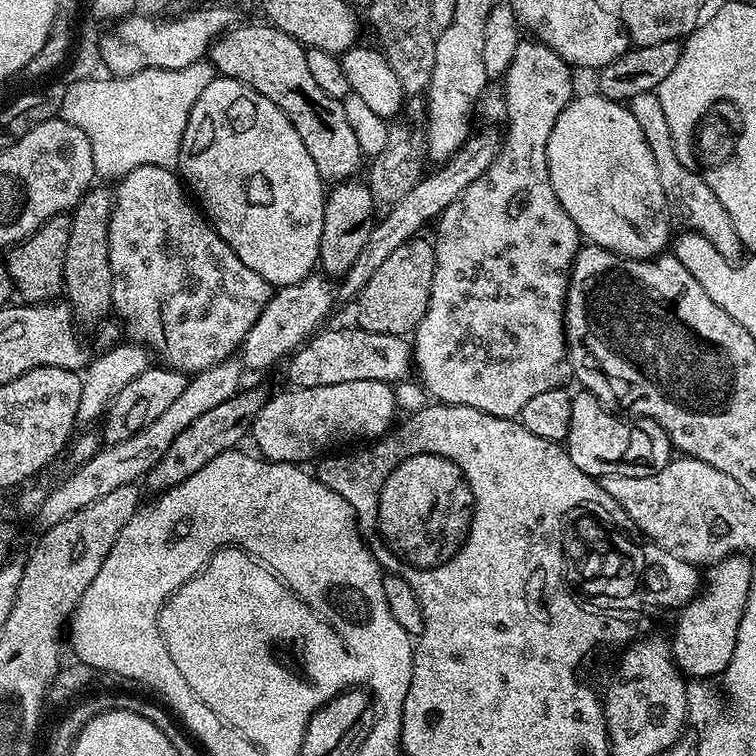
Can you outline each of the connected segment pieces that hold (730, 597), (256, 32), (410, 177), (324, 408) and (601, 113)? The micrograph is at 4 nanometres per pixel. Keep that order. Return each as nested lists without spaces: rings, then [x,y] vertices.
[[[737,554],[727,556],[720,563],[711,565],[703,577],[702,587],[697,596],[689,604],[685,604],[683,608],[679,609],[677,616],[680,617],[676,620],[676,637],[671,637],[670,647],[676,667],[680,669],[685,677],[719,677],[730,666],[730,660],[734,656],[735,640],[738,638],[739,623],[742,622],[742,614],[748,601],[750,582],[754,578],[752,564],[748,560],[751,559],[747,555]]]
[[[261,23],[240,24],[225,32],[212,44],[209,61],[221,77],[250,86],[290,118],[294,130],[298,130],[298,138],[302,138],[310,158],[314,158],[321,180],[343,182],[353,179],[360,168],[362,153],[358,137],[346,118],[343,101],[319,88],[307,65],[305,46],[276,26]]]
[[[420,96],[411,97],[405,110],[388,124],[386,143],[378,155],[371,159],[366,177],[373,207],[380,212],[389,210],[414,188],[423,175],[427,159],[427,101]]]
[[[338,382],[334,386],[314,386],[313,388],[292,388],[281,396],[265,399],[258,418],[252,423],[250,440],[260,449],[259,455],[269,462],[277,464],[299,465],[300,460],[308,460],[311,456],[319,457],[331,444],[340,439],[360,440],[372,442],[383,437],[393,427],[398,416],[396,407],[396,393],[393,385],[386,382]]]
[[[602,94],[595,95],[596,96],[577,95],[573,98],[566,106],[566,110],[562,110],[562,114],[558,116],[558,120],[554,124],[553,130],[551,130],[550,140],[547,143],[547,165],[550,168],[551,186],[554,187],[554,194],[556,194],[558,200],[562,202],[566,214],[570,215],[574,224],[579,227],[581,235],[589,243],[618,253],[620,256],[624,256],[629,260],[655,259],[661,255],[671,243],[673,221],[669,204],[666,202],[666,194],[663,193],[662,182],[659,181],[658,166],[655,165],[654,154],[651,153],[650,146],[646,143],[646,136],[642,133],[642,130],[639,129],[638,122],[635,121],[634,114],[630,114],[628,107],[619,100],[607,100]]]

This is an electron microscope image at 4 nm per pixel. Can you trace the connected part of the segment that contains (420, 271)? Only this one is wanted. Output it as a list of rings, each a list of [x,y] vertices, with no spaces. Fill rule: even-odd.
[[[413,238],[398,246],[398,250],[394,250],[390,258],[386,258],[386,262],[378,266],[378,270],[374,270],[370,282],[366,282],[366,286],[358,294],[360,305],[356,308],[355,323],[359,327],[403,337],[415,333],[428,309],[436,265],[433,241],[420,239]]]

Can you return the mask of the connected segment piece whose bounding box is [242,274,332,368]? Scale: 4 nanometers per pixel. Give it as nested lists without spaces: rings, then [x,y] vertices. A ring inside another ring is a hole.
[[[313,274],[302,282],[285,288],[276,288],[268,304],[248,331],[242,345],[244,364],[248,368],[268,368],[280,359],[291,357],[292,353],[309,339],[321,327],[332,308],[332,284],[323,280],[319,274]],[[284,356],[284,357],[283,357]]]

